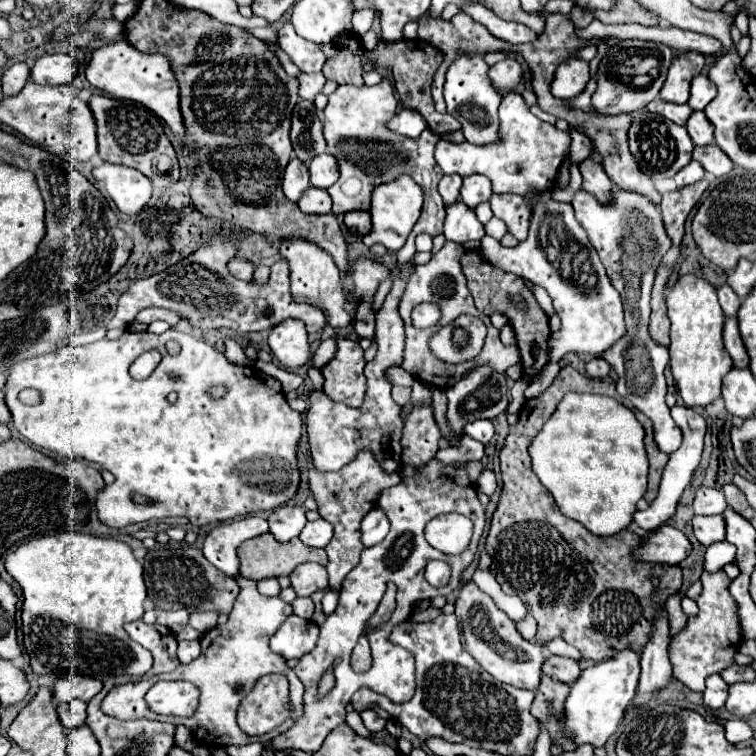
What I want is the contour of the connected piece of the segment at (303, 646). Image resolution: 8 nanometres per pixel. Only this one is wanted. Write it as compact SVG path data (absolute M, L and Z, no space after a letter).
M290 615L286 623L270 639L270 647L284 659L300 659L310 653L318 641L318 625L296 615Z

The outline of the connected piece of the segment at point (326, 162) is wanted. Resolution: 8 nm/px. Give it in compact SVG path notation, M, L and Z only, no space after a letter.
M322 153L310 163L310 183L320 189L328 189L338 179L338 163L332 155Z

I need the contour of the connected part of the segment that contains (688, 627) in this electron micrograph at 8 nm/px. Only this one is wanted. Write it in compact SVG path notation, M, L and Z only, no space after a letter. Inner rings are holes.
M704 571L700 579L704 585L702 595L698 597L700 611L698 615L688 615L684 629L674 635L674 643L670 645L670 663L674 667L674 677L682 681L688 689L698 691L698 693L704 691L706 677L734 665L734 655L738 653L744 641L740 621L738 621L738 605L728 591L730 577L724 571L716 571L716 573ZM702 607L716 607L716 615L714 611L710 609L706 611ZM732 631L734 631L734 639L732 639Z

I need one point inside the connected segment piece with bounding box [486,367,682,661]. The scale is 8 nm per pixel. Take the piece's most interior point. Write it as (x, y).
(563, 575)

